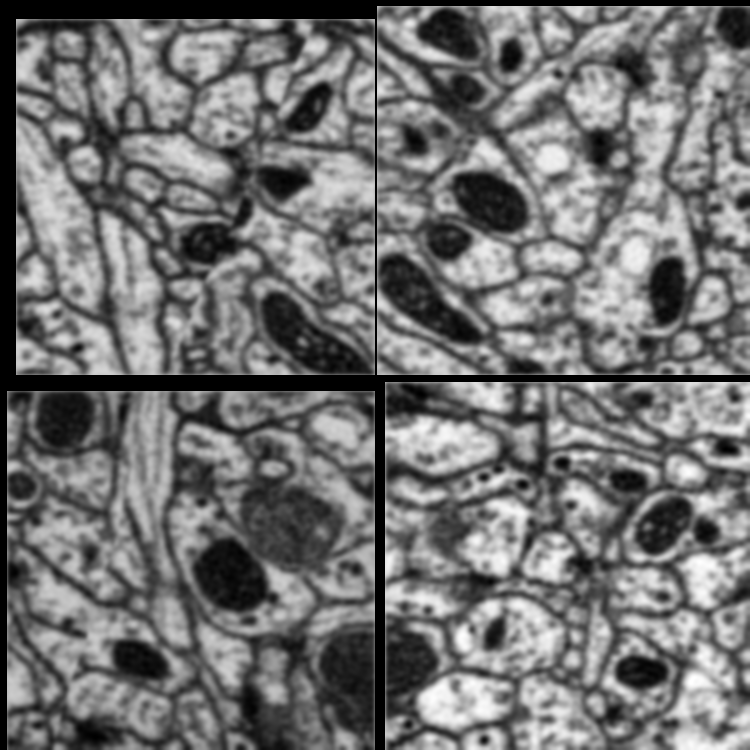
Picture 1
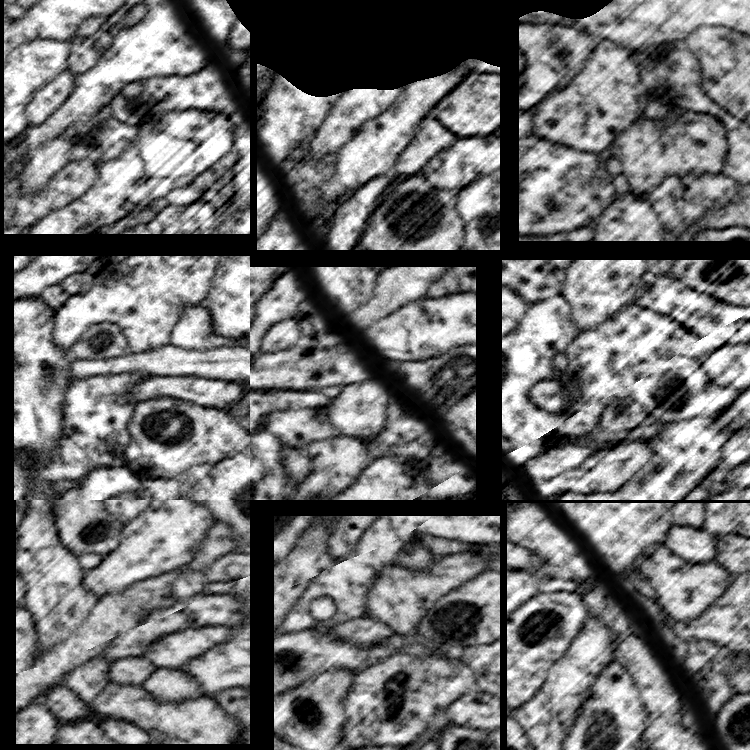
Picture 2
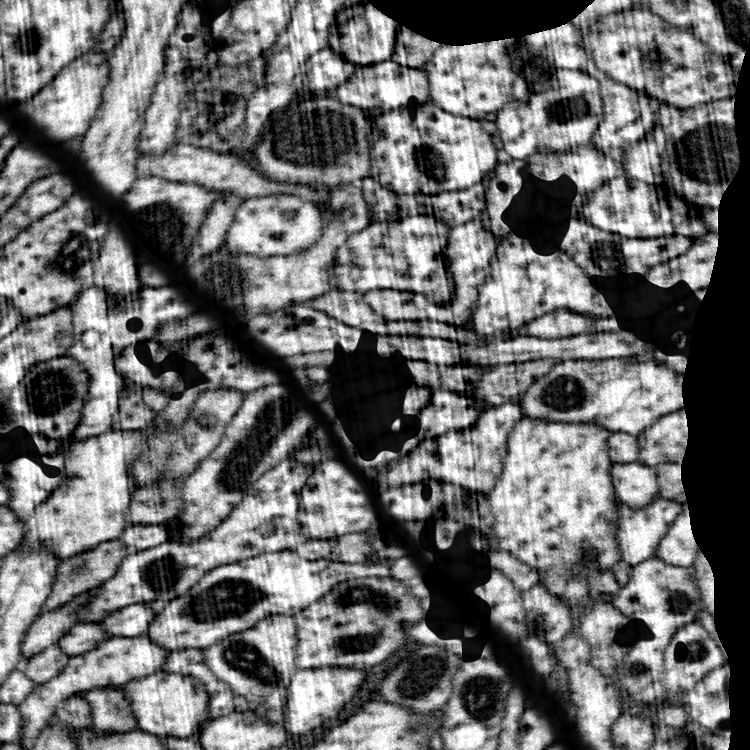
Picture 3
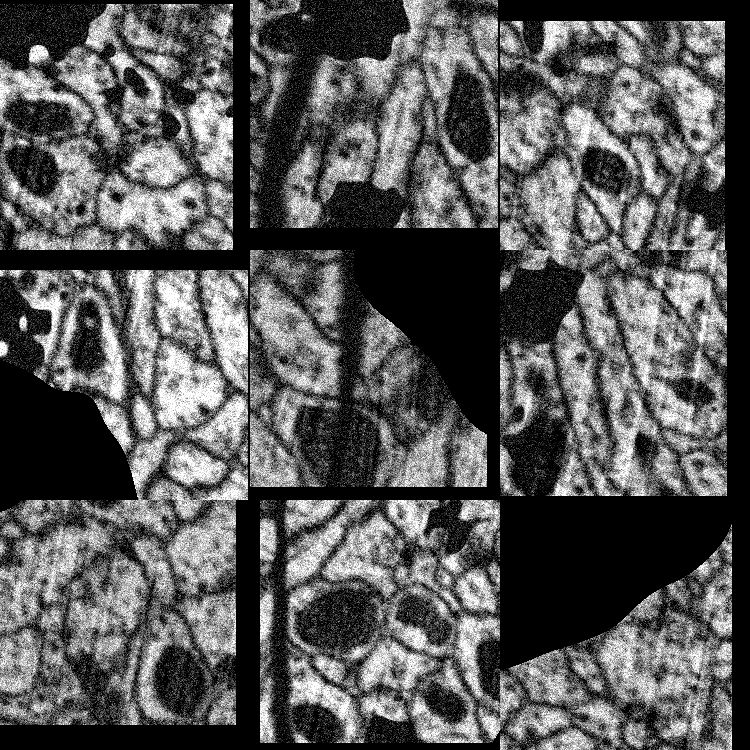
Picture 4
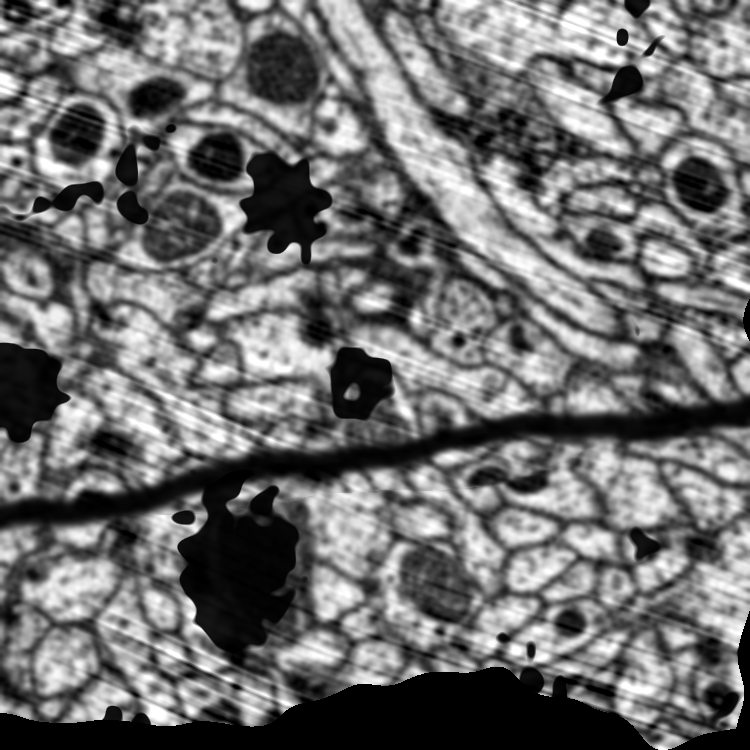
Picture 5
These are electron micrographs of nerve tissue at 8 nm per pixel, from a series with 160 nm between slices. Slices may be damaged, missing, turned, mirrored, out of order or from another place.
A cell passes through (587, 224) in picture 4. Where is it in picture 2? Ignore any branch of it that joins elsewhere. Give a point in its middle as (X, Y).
(175, 650)

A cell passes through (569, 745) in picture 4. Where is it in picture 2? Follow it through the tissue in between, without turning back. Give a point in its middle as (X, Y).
(695, 546)

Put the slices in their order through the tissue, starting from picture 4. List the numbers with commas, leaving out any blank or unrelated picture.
4, 1, 3, 2, 5

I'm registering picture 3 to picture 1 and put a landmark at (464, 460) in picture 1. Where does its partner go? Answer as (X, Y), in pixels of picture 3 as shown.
(398, 337)

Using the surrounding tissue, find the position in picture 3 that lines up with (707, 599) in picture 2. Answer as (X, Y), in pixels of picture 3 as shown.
(642, 523)

